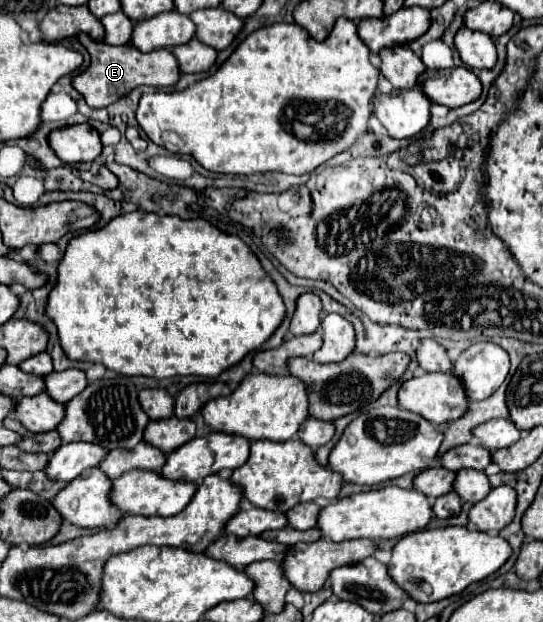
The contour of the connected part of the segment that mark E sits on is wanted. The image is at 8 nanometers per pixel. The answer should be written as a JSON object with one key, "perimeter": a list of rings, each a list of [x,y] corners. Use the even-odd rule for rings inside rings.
{"perimeter":[[[79,33],[79,43],[89,51],[91,63],[89,67],[75,75],[71,85],[85,97],[87,105],[91,107],[107,107],[115,101],[119,101],[123,95],[127,95],[137,85],[151,85],[151,87],[171,87],[177,83],[181,71],[171,55],[169,49],[155,49],[149,53],[141,53],[133,45],[107,45],[101,41],[93,41],[89,35]]]}

